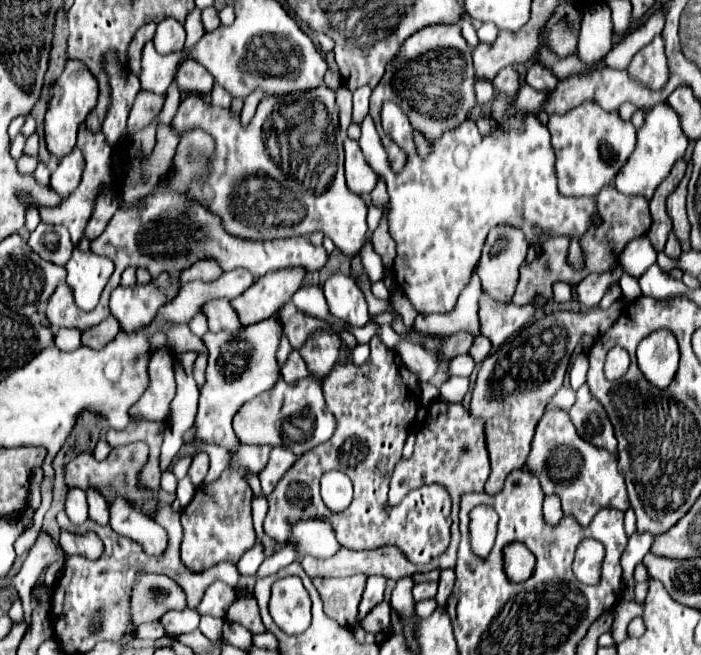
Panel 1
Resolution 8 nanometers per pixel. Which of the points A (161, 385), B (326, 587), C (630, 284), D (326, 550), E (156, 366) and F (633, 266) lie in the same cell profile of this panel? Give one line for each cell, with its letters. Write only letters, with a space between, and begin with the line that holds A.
A E
B
C
D
F

